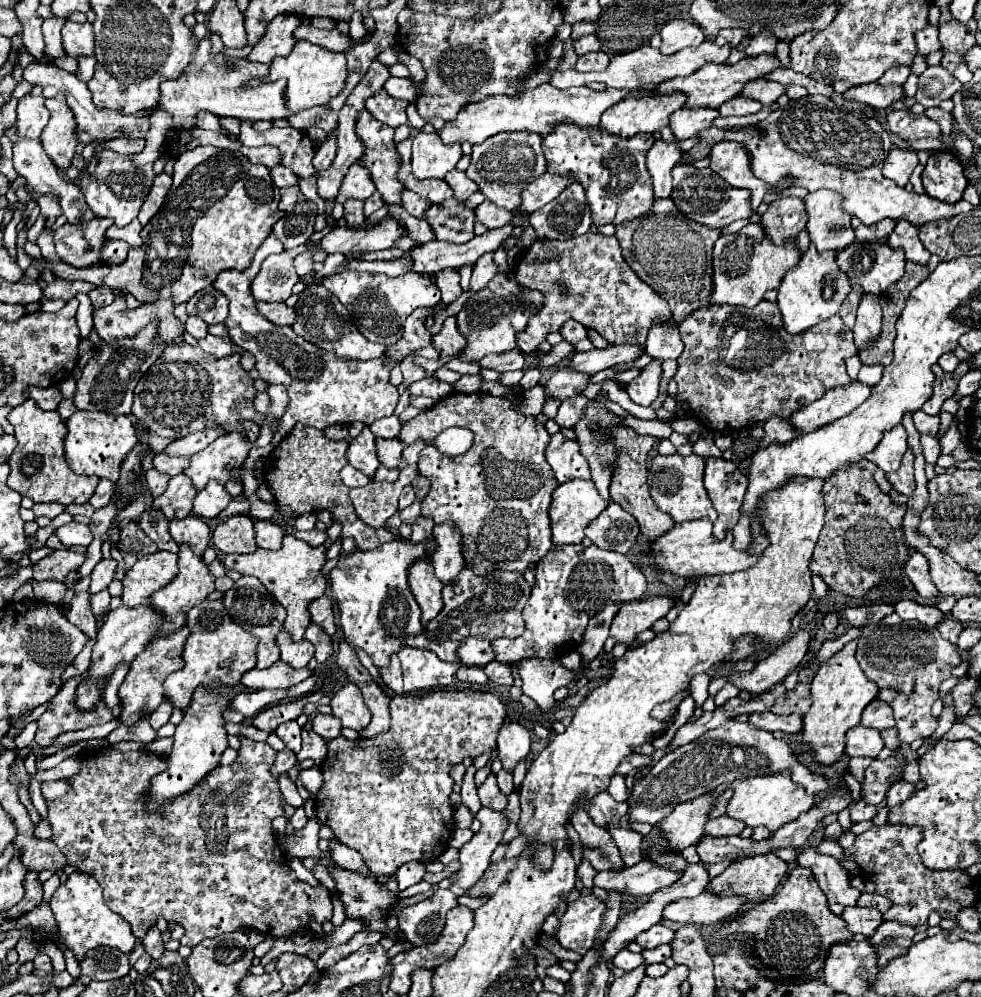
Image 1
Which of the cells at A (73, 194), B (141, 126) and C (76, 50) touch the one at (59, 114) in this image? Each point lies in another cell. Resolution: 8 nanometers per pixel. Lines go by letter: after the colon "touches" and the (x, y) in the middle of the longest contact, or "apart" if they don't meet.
A: touches (47, 156)
B: touches (71, 111)
C: apart

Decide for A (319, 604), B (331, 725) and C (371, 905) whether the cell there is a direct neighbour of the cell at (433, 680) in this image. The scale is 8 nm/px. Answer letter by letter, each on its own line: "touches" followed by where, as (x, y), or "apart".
A: apart
B: apart
C: touches (427, 690)

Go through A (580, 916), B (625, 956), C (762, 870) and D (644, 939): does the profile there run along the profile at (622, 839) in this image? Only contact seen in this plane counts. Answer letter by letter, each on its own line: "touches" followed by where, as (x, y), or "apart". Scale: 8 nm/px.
A: apart
B: apart
C: apart
D: apart

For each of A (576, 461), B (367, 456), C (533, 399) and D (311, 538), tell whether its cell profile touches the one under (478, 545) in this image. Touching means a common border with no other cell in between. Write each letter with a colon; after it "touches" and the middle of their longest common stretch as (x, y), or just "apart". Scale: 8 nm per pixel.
A: touches (549, 463)
B: apart
C: touches (520, 412)
D: apart

